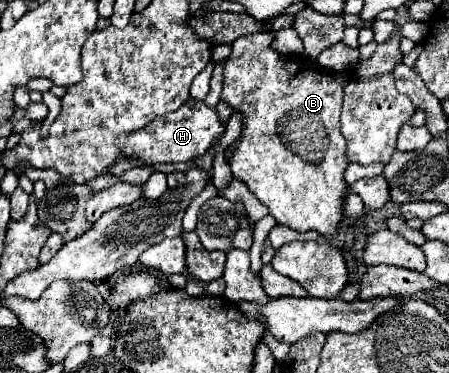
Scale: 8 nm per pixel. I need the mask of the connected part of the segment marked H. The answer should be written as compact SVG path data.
M189 98L179 110L161 116L159 120L153 120L147 124L147 128L141 128L129 136L121 136L117 144L121 146L123 154L127 158L143 158L145 162L187 162L191 158L197 158L211 150L211 142L221 136L225 128L217 120L217 112L213 108L207 108L205 102L197 102Z

